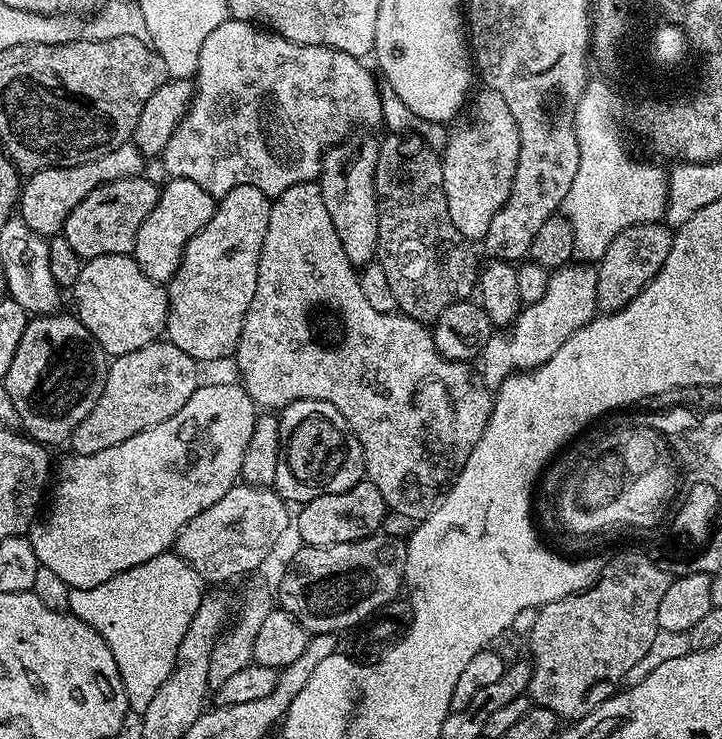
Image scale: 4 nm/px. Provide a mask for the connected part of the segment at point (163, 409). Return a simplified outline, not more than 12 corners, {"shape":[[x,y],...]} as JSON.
{"shape":[[159,340],[109,363],[69,436],[96,454],[170,418],[197,361]]}

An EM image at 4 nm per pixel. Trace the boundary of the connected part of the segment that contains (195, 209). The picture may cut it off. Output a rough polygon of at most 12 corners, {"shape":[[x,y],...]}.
{"shape":[[172,178],[138,230],[132,259],[161,286],[218,203]]}

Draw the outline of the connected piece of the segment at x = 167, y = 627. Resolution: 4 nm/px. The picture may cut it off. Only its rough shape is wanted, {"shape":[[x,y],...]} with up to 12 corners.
{"shape":[[175,551],[67,611],[102,634],[142,714],[170,678],[206,581]]}

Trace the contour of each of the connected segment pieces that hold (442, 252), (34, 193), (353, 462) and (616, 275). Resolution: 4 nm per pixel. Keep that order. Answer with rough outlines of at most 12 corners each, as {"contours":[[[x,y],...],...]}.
{"contours":[[[385,135],[378,263],[397,309],[435,322],[473,295],[423,136]],[[129,142],[85,164],[33,172],[18,216],[51,238],[86,194],[141,175]],[[321,400],[279,409],[274,490],[299,506],[365,479],[361,437]],[[630,226],[595,265],[596,307],[625,308],[655,278],[673,233]]]}

